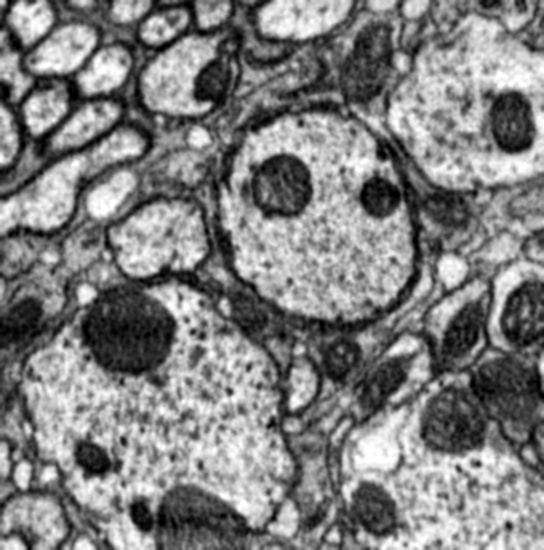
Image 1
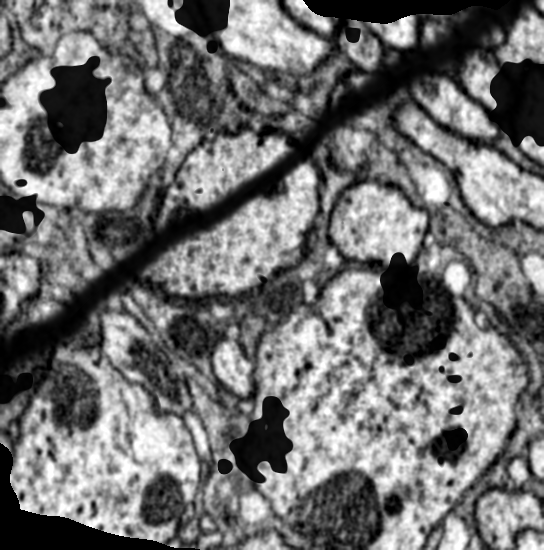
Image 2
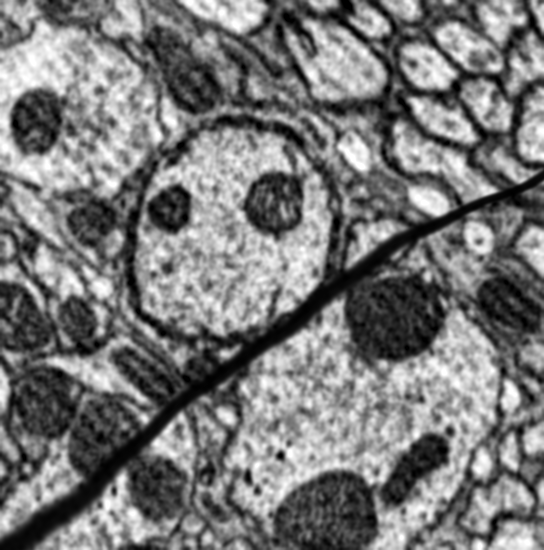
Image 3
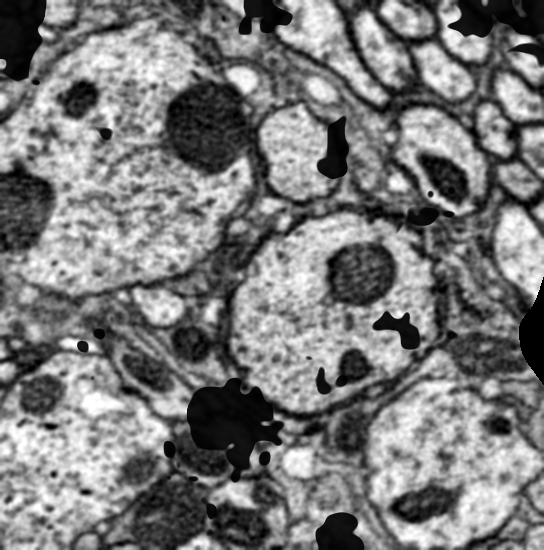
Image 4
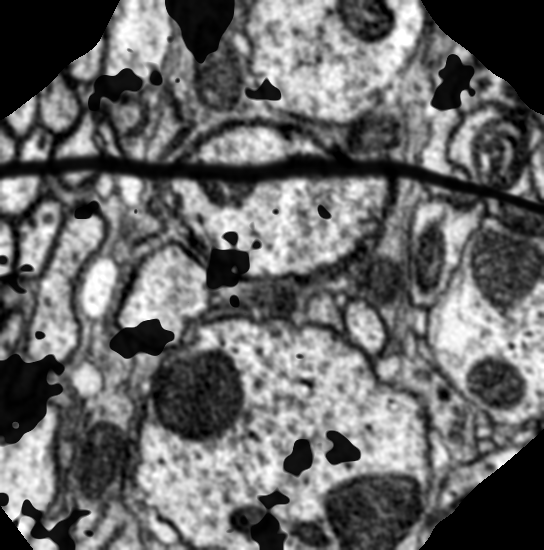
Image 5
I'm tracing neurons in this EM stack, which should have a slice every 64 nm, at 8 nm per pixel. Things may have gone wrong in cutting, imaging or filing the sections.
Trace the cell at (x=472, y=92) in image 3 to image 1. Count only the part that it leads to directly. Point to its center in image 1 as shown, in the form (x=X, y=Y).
(x=49, y=104)

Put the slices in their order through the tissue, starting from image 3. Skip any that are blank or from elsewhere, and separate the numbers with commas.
3, 5, 1, 2, 4

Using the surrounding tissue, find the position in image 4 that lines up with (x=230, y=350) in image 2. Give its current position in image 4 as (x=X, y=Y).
(x=178, y=309)

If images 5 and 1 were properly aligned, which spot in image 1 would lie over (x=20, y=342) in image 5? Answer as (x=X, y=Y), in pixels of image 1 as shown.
(x=24, y=183)

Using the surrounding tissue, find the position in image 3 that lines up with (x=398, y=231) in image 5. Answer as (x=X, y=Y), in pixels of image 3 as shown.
(x=169, y=349)

